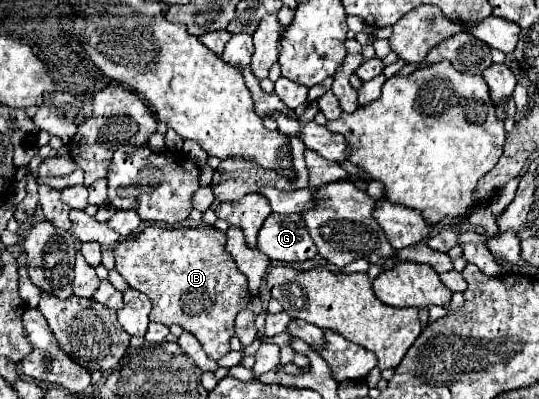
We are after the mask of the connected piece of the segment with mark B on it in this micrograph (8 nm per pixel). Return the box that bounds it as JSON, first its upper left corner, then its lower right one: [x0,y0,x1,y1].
[114,226,250,360]

